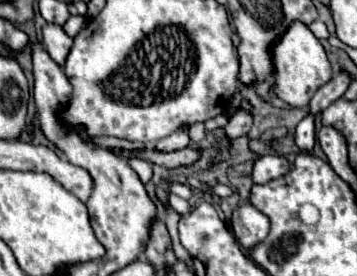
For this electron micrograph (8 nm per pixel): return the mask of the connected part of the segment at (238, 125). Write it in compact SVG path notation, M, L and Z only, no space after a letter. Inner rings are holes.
M238 109L226 125L226 135L228 135L228 139L236 139L240 135L246 135L250 131L250 127L252 127L252 113L246 109Z

